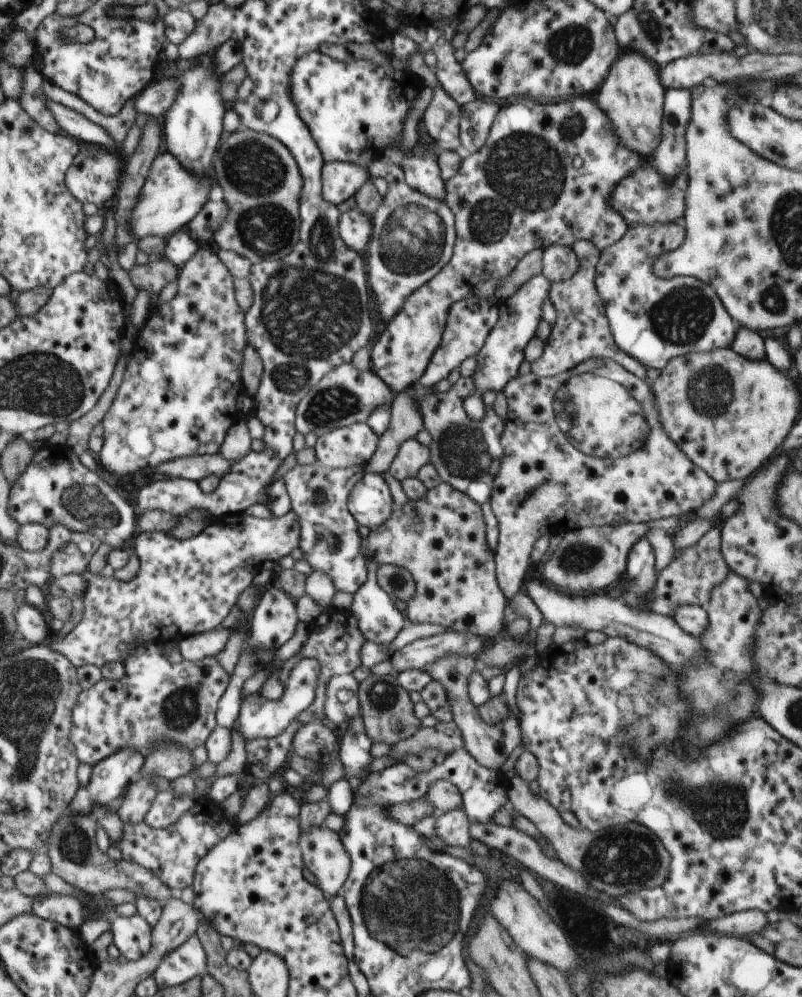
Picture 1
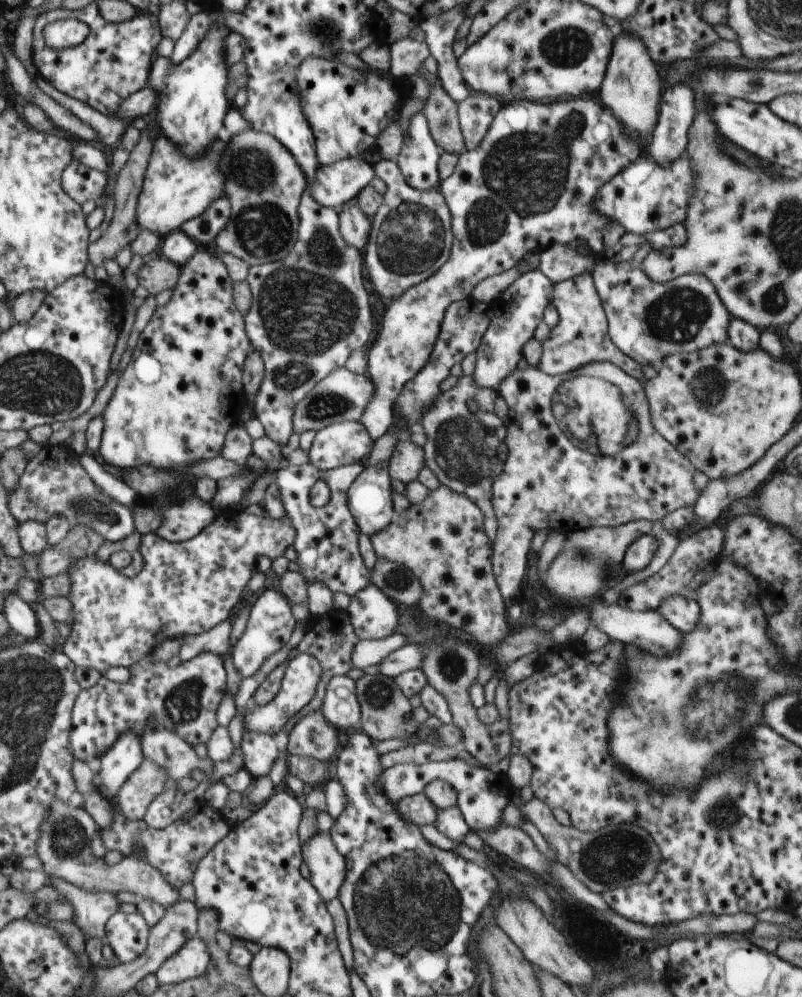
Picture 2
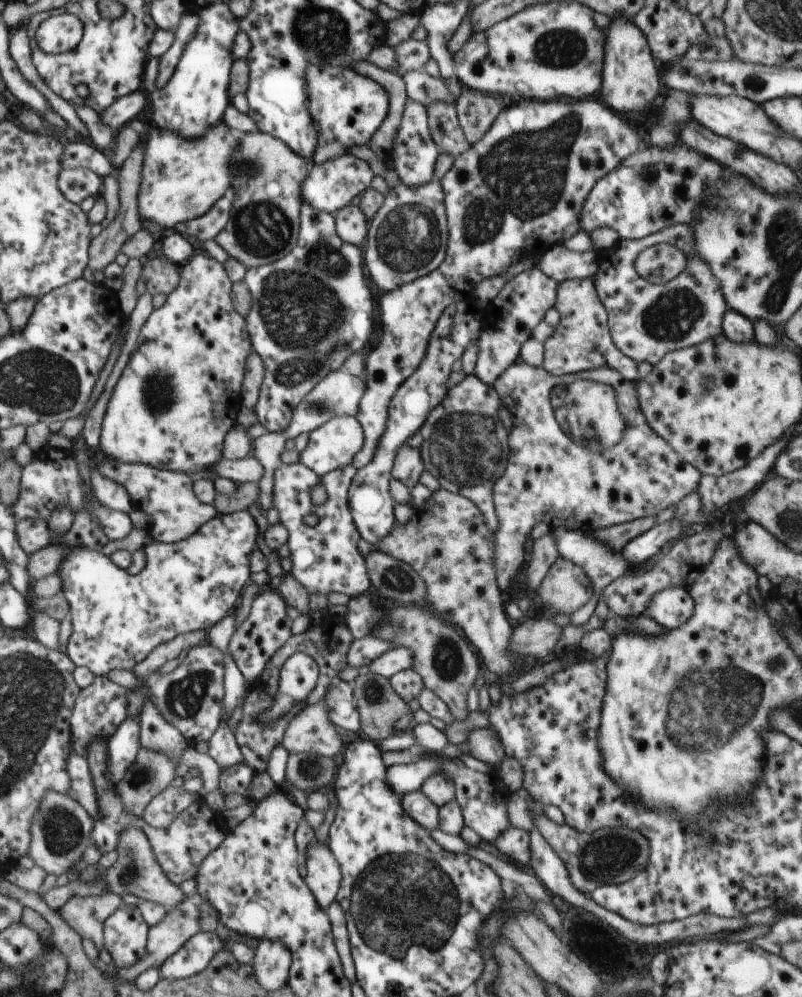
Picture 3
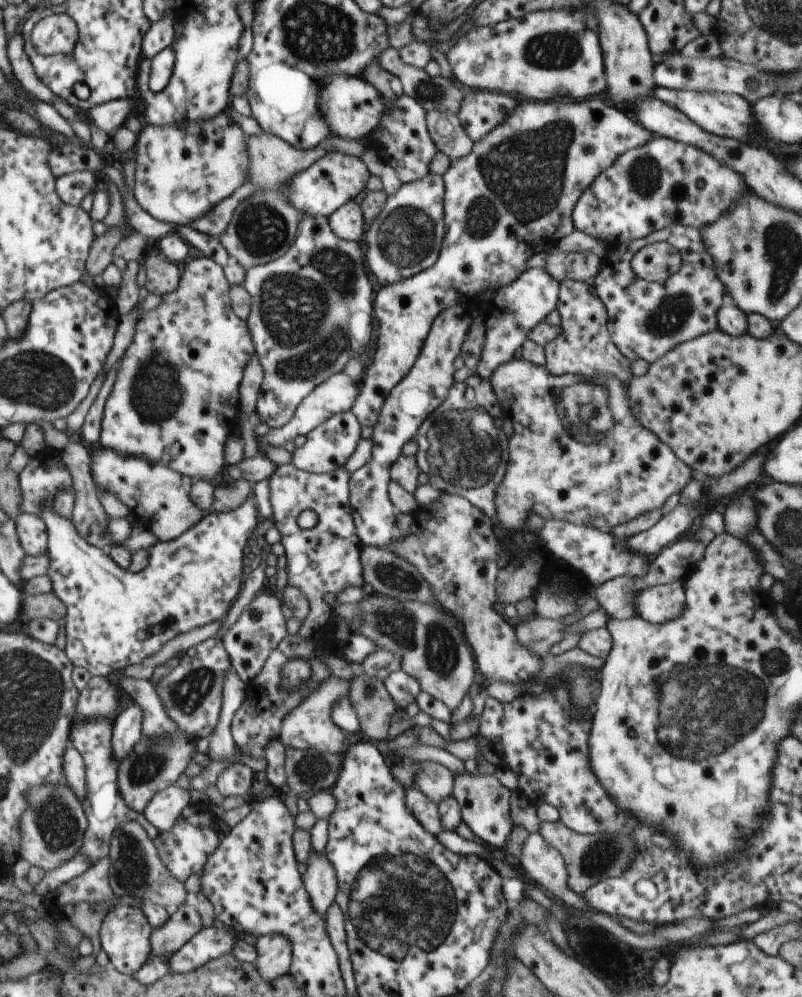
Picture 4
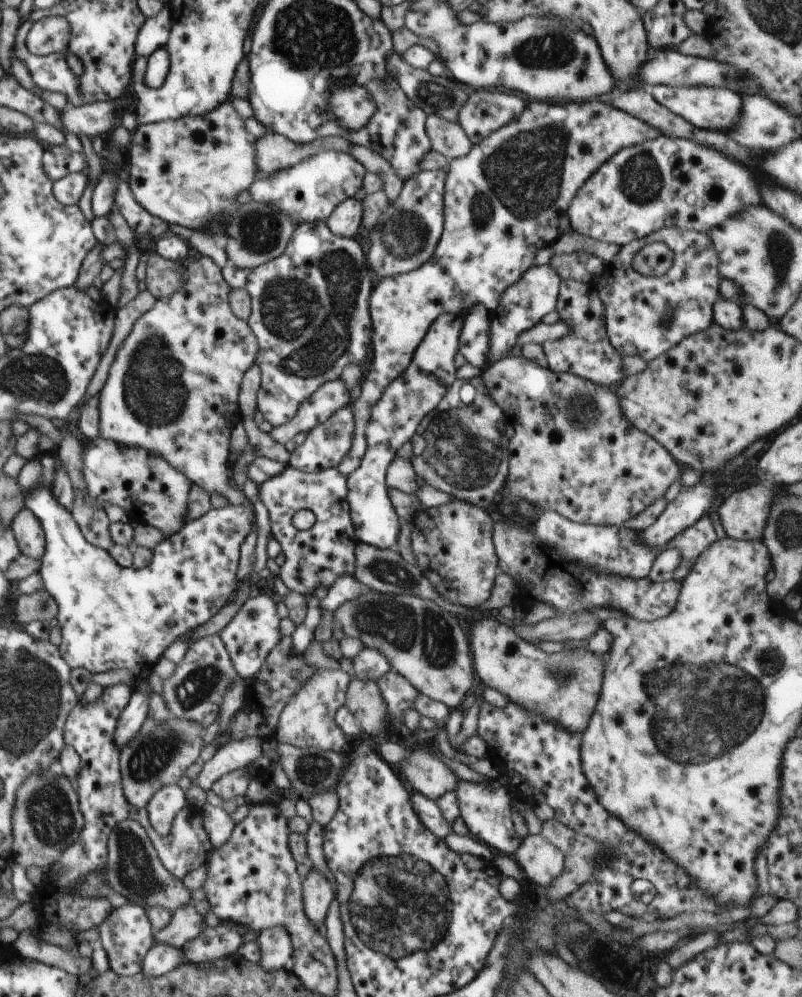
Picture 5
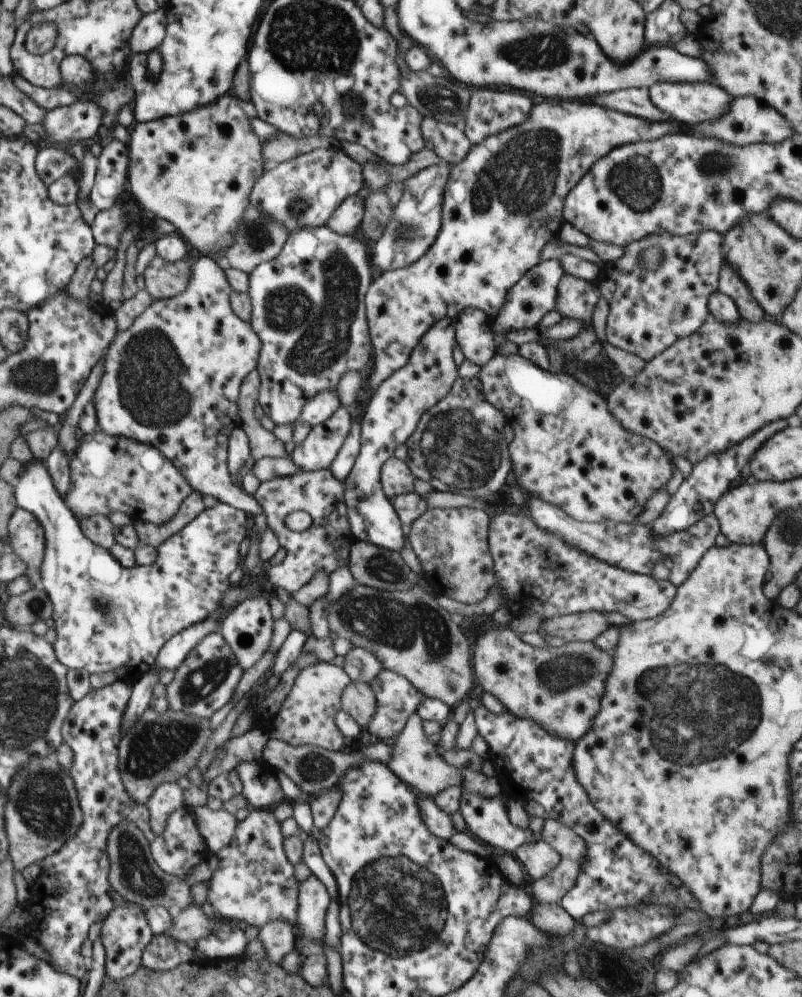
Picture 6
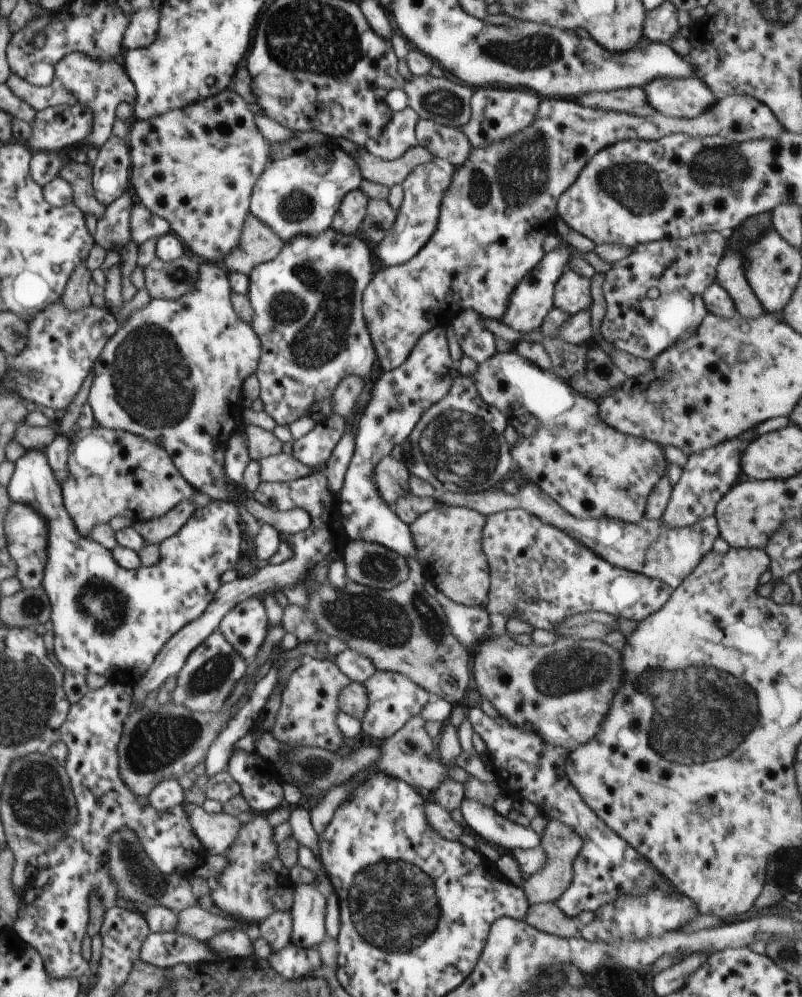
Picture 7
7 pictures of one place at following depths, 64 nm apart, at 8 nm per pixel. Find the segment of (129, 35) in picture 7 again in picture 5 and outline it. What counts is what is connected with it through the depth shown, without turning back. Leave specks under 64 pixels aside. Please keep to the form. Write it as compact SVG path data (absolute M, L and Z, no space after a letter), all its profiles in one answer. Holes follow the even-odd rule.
M168 5L156 16L147 18L144 26L140 28L140 32L137 32L136 35L136 44L134 44L136 54L149 57L152 52L164 48L170 36L172 23L172 14Z

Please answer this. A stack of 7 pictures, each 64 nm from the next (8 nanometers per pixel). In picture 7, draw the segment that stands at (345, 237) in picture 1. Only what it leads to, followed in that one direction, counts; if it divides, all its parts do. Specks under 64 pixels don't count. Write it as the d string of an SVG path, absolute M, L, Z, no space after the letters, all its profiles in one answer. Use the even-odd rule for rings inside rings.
M360 189L346 194L330 226L340 234L356 234L366 218L368 200L369 197L363 194Z

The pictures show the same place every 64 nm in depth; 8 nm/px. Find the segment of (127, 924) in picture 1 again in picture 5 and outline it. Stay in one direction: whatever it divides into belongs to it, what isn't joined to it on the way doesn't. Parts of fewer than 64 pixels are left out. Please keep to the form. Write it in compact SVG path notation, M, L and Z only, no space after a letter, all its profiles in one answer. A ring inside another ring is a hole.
M126 902L106 916L106 920L98 926L98 944L106 951L110 969L118 976L134 976L143 970L144 958L154 945L154 930L146 911L137 904Z

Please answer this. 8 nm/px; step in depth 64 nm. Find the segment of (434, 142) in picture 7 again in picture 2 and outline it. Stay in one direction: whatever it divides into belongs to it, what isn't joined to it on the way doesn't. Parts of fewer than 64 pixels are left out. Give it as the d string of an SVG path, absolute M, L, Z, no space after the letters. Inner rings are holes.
M420 66L416 75L426 78L432 86L423 108L432 138L441 151L460 154L465 144L458 120L458 103L444 90L437 74Z

